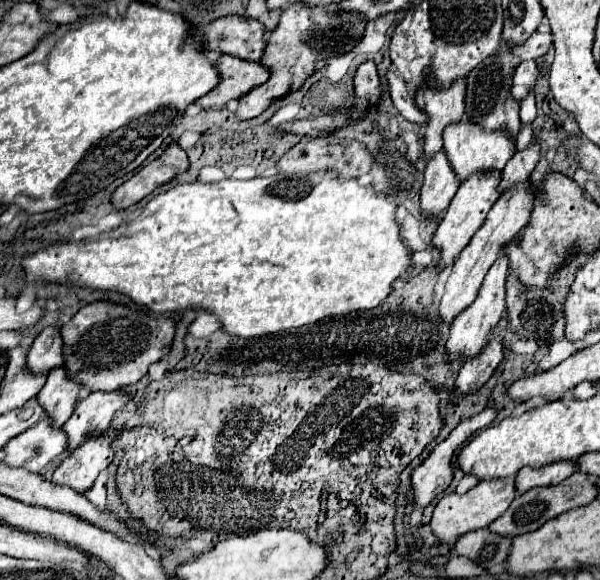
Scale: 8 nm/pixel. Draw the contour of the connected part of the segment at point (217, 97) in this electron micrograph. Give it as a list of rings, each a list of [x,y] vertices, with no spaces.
[[[224,54],[216,62],[222,82],[218,88],[202,96],[196,104],[202,108],[222,108],[226,106],[228,100],[238,100],[244,94],[248,94],[252,88],[264,84],[270,78],[270,70],[260,64],[260,62],[250,62],[250,60],[240,60],[234,56]]]

